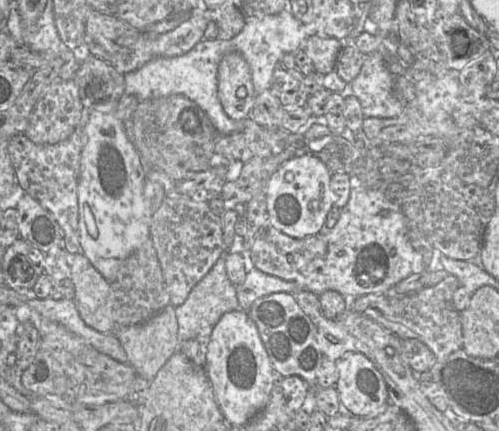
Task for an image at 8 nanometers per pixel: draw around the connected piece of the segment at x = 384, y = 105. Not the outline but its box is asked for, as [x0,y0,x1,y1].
[347,53,403,118]

